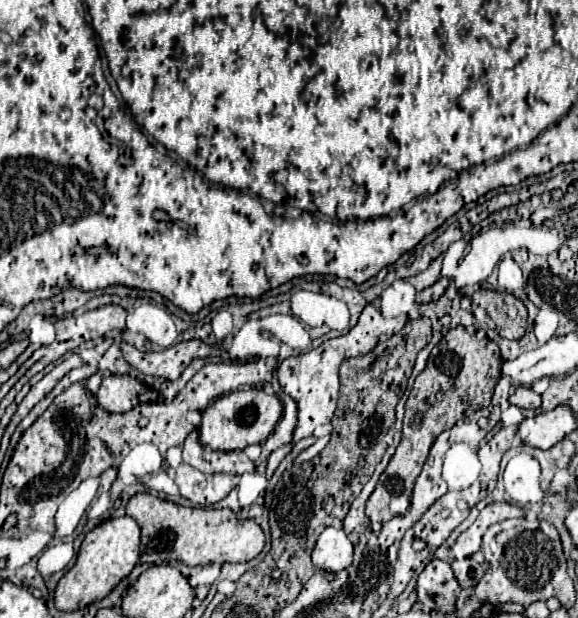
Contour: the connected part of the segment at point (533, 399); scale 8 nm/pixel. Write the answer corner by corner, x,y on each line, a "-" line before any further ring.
518,386
508,400
510,400
510,404
514,404
518,408
526,408
526,410
538,410
542,404
542,398
528,386

